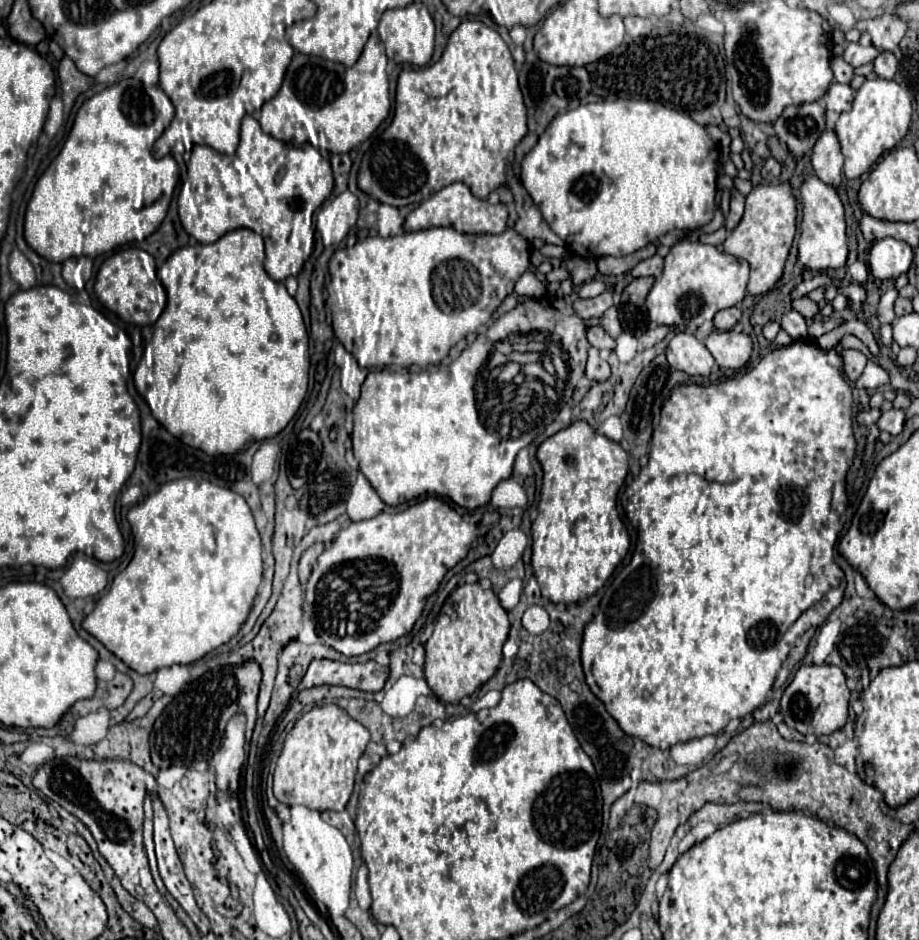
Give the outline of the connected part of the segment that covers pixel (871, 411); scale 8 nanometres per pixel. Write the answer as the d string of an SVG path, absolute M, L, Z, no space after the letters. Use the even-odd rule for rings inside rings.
M868 408L866 410L859 411L857 415L857 421L862 426L869 426L876 423L880 415L880 409Z

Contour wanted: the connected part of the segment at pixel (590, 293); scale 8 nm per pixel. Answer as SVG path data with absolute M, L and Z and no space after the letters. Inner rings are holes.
M590 280L590 282L586 282L586 284L580 286L578 294L580 294L582 298L594 298L594 296L602 294L604 290L606 290L606 284L604 284L604 282L600 282L600 280Z

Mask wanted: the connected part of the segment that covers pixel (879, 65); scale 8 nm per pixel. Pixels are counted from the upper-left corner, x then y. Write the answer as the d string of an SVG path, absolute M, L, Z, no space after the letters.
M880 52L880 56L874 60L874 72L880 78L892 80L894 74L896 74L896 70L898 70L898 60L894 58L892 52Z

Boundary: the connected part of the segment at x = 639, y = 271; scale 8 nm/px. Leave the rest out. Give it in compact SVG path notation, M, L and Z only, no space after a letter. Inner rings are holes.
M656 254L656 256L640 262L638 266L634 266L630 274L634 278L638 278L638 276L654 276L654 278L658 278L662 274L662 266L664 266L664 260L662 260L662 256Z

